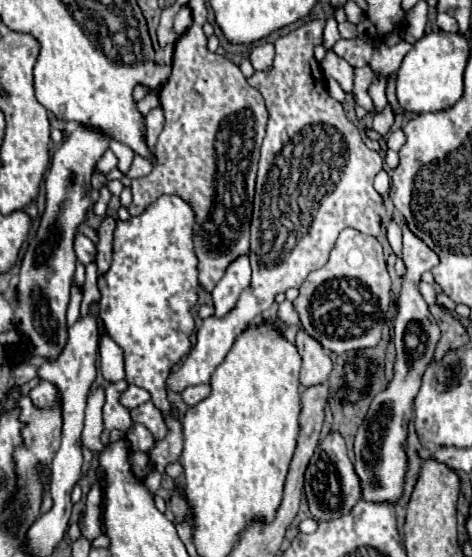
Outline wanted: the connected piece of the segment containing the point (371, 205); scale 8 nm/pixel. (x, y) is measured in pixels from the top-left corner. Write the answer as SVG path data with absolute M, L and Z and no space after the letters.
M312 20L294 32L276 40L276 56L270 70L254 72L248 78L248 84L256 88L268 108L268 128L260 150L256 194L254 194L254 212L250 224L250 264L252 264L252 282L236 302L236 308L228 316L210 316L202 322L202 328L196 334L196 344L182 362L182 366L170 374L168 386L176 392L182 392L194 384L208 384L212 372L230 352L238 334L264 310L274 304L276 294L286 292L288 288L300 288L306 276L322 268L328 260L328 254L344 228L356 228L364 234L378 236L380 220L384 214L384 204L380 194L374 190L374 176L382 170L382 156L372 152L362 142L358 128L340 112L340 102L328 96L326 80L320 64L314 58L312 48L322 44L324 20Z

